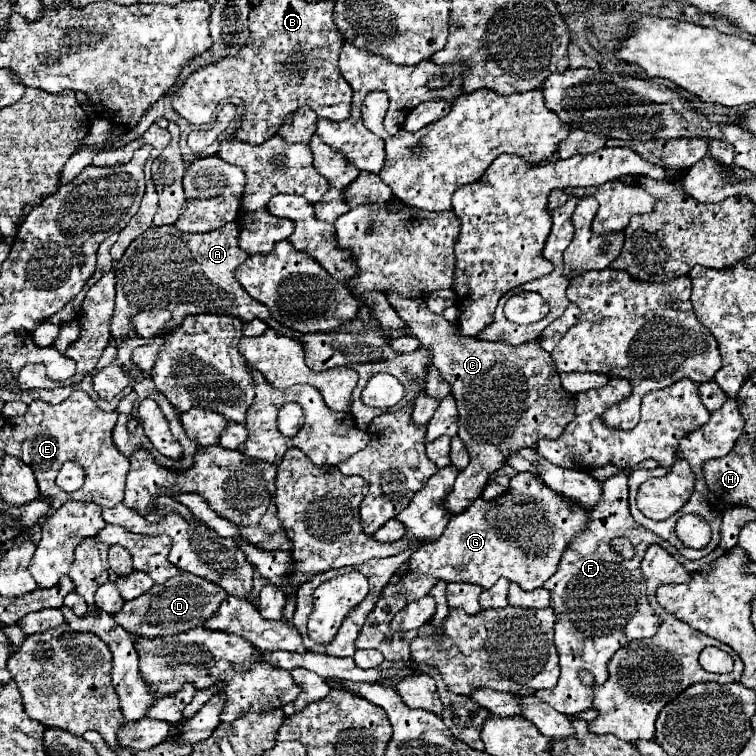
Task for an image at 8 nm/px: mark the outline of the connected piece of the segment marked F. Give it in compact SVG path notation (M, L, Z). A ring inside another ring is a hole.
M618 473L602 483L602 497L596 507L588 511L588 527L568 543L564 559L556 575L552 575L544 589L550 593L550 607L556 613L554 623L554 645L560 655L560 679L556 687L548 691L536 691L536 697L552 705L558 713L568 717L592 707L592 687L576 679L578 671L588 671L594 675L594 683L602 685L608 679L608 661L624 645L634 639L652 637L660 627L660 617L652 611L640 573L640 563L648 545L664 545L672 549L670 543L640 527L628 507L628 483L626 473ZM618 537L628 537L636 549L634 559L622 559L610 549L610 541Z

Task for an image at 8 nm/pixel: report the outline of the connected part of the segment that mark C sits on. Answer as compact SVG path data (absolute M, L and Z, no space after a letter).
M386 291L388 301L410 327L412 335L432 351L436 365L452 387L460 411L458 435L470 451L470 465L460 471L452 493L446 497L450 513L462 513L484 491L484 483L506 465L508 457L524 447L536 447L540 439L558 439L564 427L576 417L574 397L564 391L550 353L538 341L508 347L498 341L482 341L454 333L452 323L428 311L424 299L406 299Z

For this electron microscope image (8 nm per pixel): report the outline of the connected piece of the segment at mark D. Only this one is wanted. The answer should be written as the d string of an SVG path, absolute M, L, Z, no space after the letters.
M178 573L166 583L154 585L144 595L132 601L126 601L124 607L112 617L128 633L136 633L144 637L164 637L164 635L188 631L192 627L202 627L204 621L218 611L220 603L226 597L228 593L222 591L218 585L208 583L206 579L198 579L196 575L190 575L190 573Z

